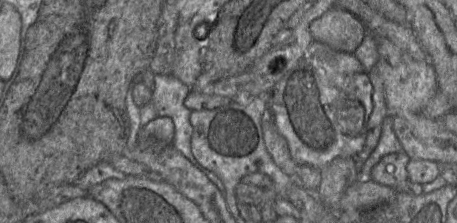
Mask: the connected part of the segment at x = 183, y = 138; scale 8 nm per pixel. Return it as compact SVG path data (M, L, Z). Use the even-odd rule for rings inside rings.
M172 75L154 76L152 104L158 117L170 117L175 126L175 135L172 145L195 165L215 186L223 193L225 186L219 177L202 166L194 157L191 150L193 127L190 122L190 113L184 102L191 87L187 86Z

